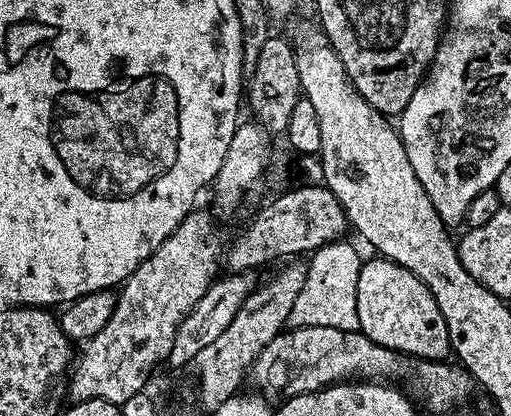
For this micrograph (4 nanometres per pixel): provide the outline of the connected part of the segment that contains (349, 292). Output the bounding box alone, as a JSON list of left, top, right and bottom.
[287,241,364,329]

